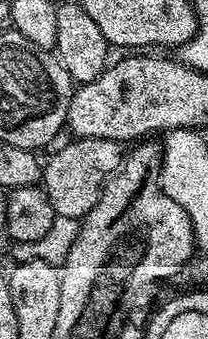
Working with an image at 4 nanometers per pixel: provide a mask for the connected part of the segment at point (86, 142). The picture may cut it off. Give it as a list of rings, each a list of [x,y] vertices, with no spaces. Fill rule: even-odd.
[[[74,137],[69,141],[71,143],[64,144],[50,160],[45,160],[40,186],[45,191],[48,201],[52,201],[52,209],[59,220],[81,221],[96,205],[103,185],[121,168],[124,162],[124,147],[111,139]]]

